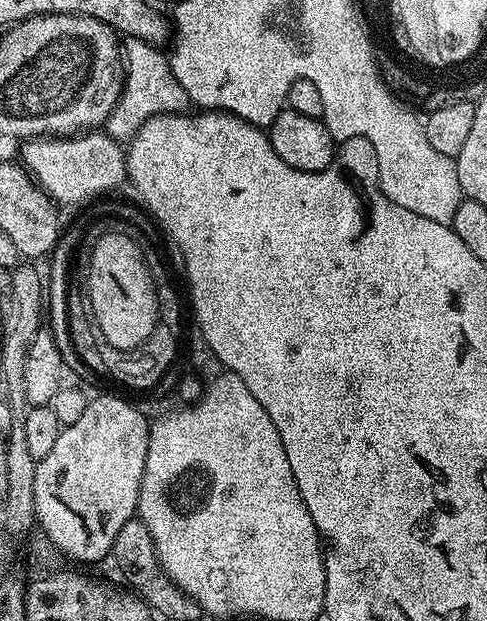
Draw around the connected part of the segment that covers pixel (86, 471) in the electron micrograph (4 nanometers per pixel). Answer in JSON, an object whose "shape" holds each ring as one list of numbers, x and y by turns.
{"shape":[[101,395,90,398,87,409,83,409,83,417,79,417,79,421,75,421,75,425,70,427,62,427,59,433,59,441,55,441,55,446,51,448,51,453,47,453,47,457,43,457,36,464,37,472,33,475,33,507,37,510,37,519,41,522,41,527,45,530,45,535,66,555,69,559,78,559,81,563,95,563,105,555,108,556,113,549,113,542,119,533,119,529,123,529,123,525,127,525,129,519,134,518,137,513,137,494,139,493,139,485,143,477,143,469,147,461,147,445,149,444,149,428,150,420,145,420,145,415,137,407,132,407,125,399,120,399,117,395]]}

